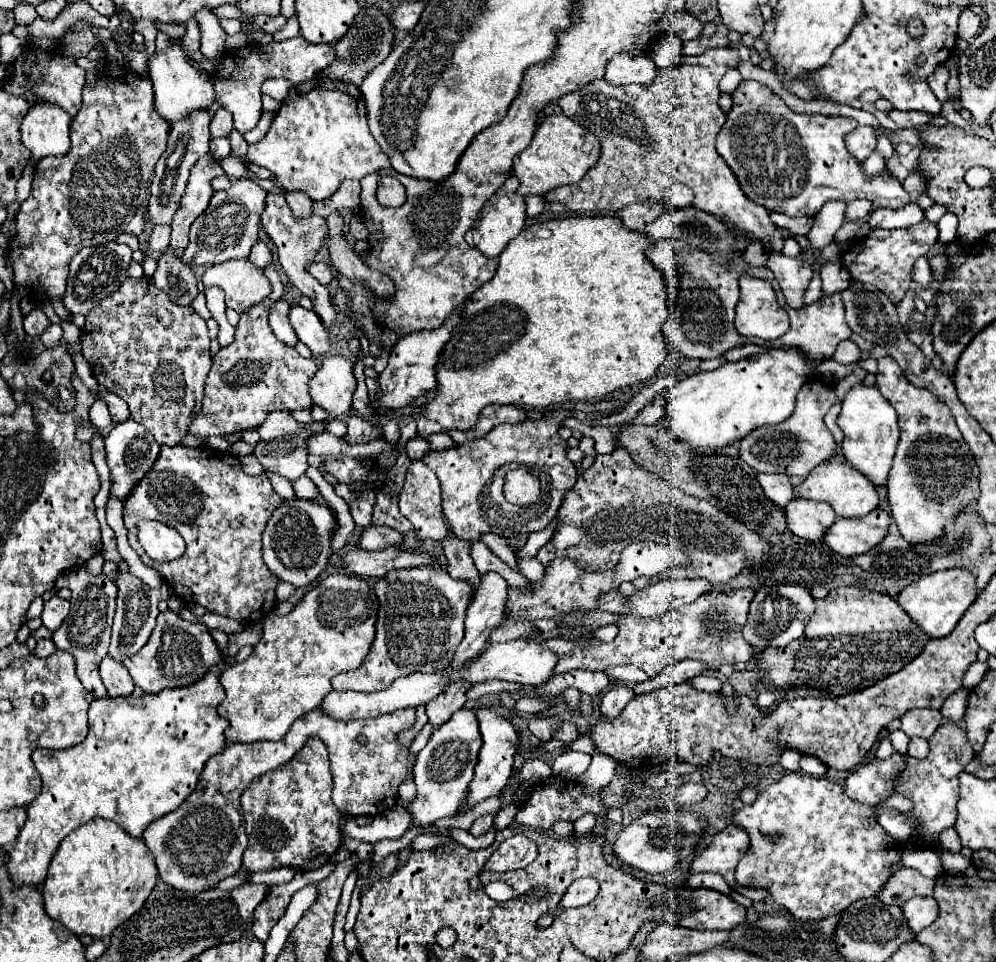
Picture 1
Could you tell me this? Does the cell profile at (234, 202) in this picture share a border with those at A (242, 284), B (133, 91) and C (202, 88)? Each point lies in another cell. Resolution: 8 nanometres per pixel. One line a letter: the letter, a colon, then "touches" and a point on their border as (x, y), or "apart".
A: touches (227, 260)
B: apart
C: apart

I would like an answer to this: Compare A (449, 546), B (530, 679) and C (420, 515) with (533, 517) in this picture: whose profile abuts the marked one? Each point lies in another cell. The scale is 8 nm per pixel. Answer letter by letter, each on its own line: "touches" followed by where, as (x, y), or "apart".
A: touches (457, 536)
B: apart
C: touches (441, 491)

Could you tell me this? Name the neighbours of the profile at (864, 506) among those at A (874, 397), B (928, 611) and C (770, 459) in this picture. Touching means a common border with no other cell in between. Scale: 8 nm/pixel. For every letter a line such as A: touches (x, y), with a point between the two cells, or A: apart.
A: touches (861, 473)
B: apart
C: touches (817, 466)

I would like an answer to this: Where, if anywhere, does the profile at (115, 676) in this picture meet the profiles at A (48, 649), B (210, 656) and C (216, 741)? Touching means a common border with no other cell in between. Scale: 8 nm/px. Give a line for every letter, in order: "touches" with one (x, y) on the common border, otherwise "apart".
A: apart
B: touches (128, 673)
C: touches (119, 696)

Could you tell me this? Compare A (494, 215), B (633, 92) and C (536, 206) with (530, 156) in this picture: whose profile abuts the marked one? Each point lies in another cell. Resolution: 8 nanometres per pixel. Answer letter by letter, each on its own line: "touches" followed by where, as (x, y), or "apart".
A: touches (518, 185)
B: touches (596, 161)
C: touches (535, 195)

